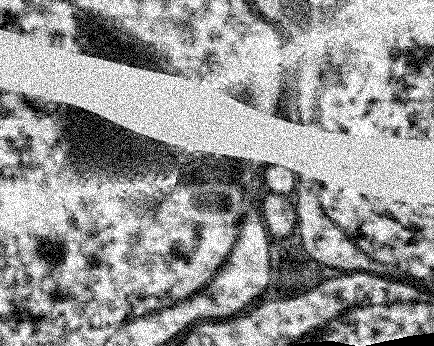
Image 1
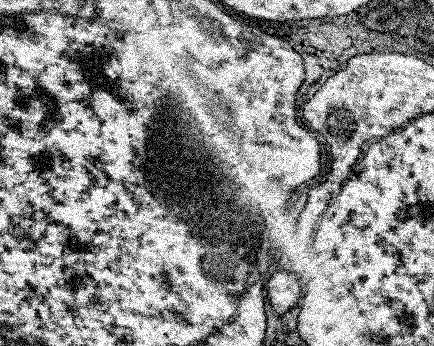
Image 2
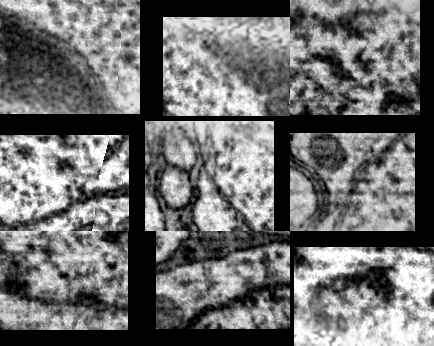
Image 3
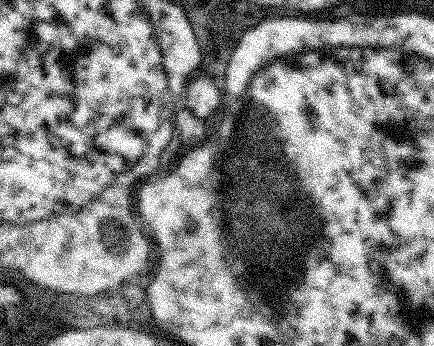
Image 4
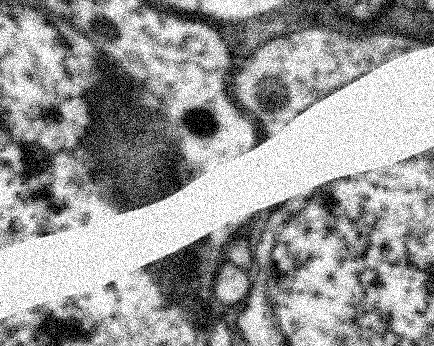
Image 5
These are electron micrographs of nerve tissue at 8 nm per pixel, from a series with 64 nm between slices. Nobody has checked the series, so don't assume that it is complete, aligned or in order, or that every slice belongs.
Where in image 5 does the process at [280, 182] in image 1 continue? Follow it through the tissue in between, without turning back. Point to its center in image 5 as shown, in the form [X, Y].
[238, 252]

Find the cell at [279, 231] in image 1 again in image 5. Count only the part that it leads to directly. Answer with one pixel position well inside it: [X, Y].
[231, 286]

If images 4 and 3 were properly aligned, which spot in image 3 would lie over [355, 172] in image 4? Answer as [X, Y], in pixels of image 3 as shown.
[182, 94]

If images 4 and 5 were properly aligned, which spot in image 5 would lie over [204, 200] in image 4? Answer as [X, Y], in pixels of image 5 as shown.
[191, 147]

